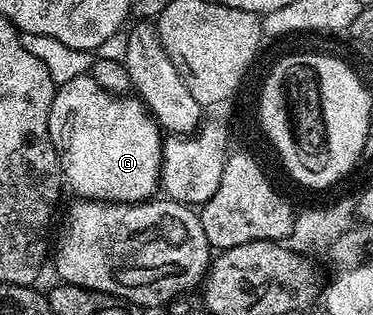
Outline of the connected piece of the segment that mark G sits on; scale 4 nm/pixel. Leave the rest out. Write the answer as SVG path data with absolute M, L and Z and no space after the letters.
M81 74L76 80L68 80L55 89L48 128L65 185L69 189L71 186L79 199L138 203L155 197L154 189L159 189L162 176L164 134L141 98L110 94L89 74Z

